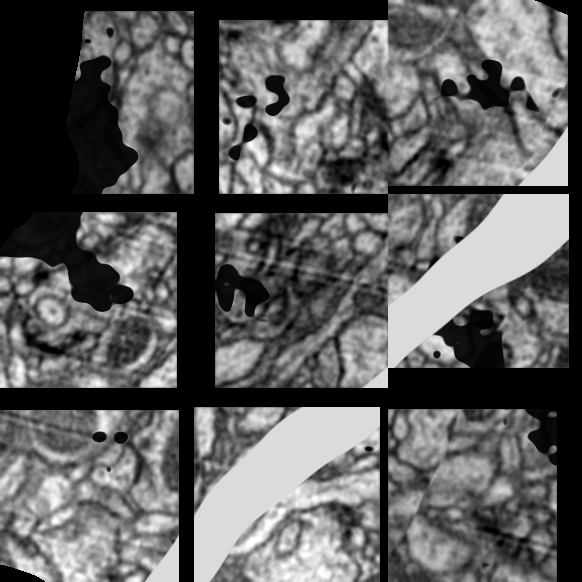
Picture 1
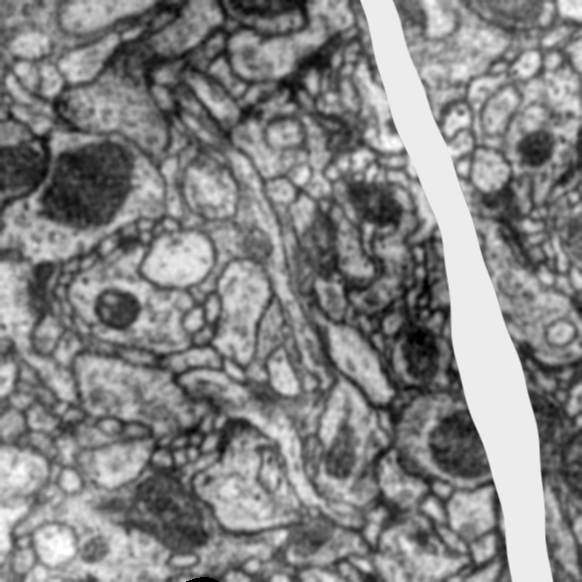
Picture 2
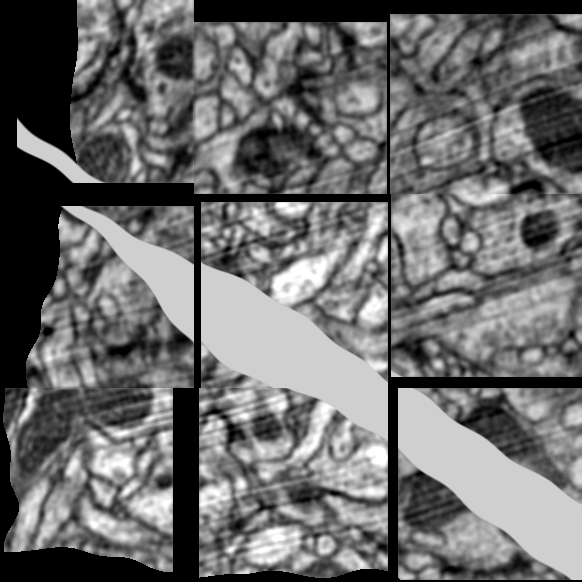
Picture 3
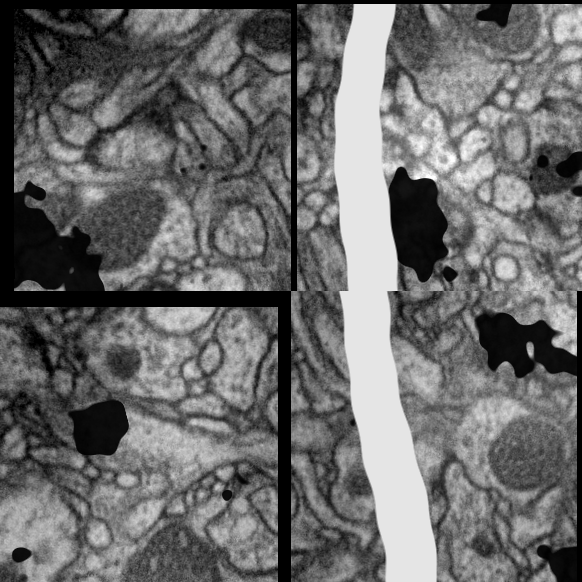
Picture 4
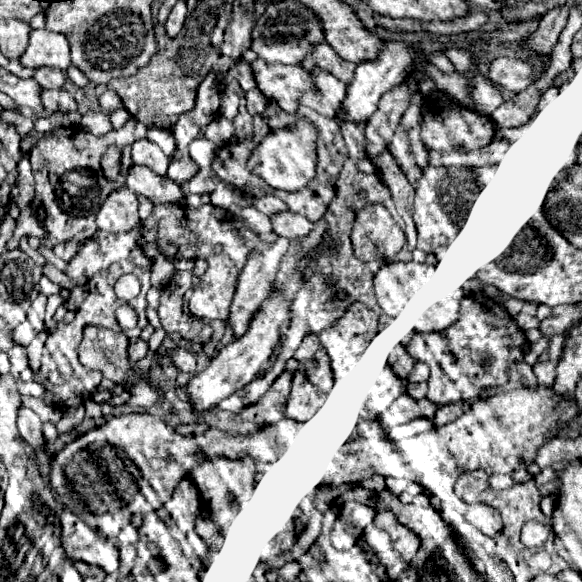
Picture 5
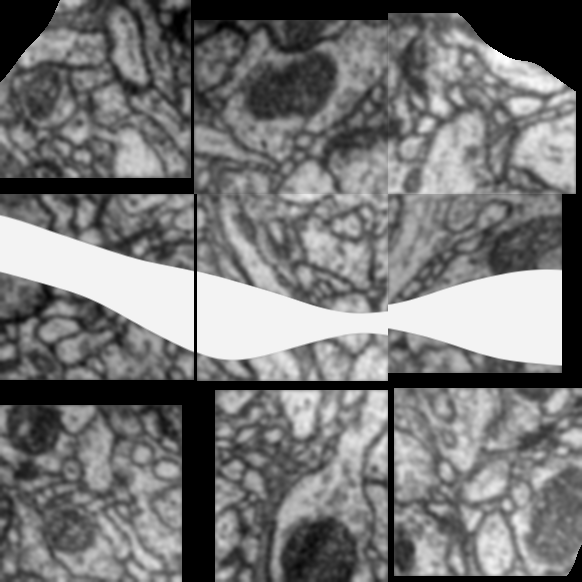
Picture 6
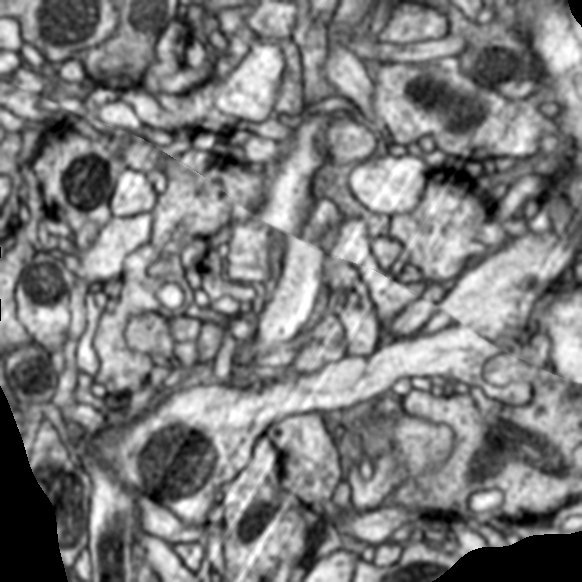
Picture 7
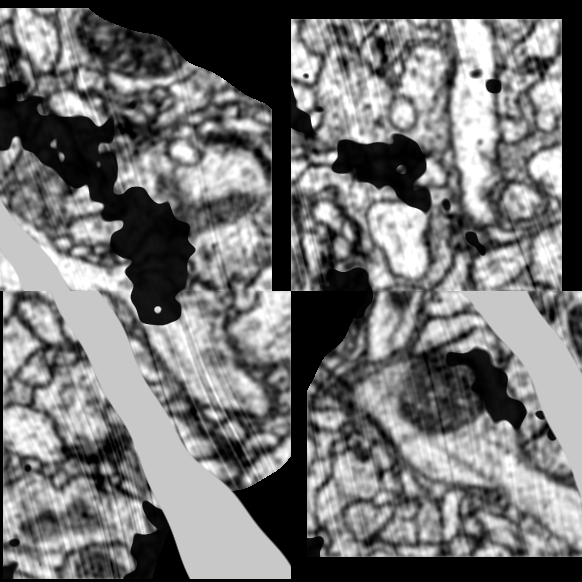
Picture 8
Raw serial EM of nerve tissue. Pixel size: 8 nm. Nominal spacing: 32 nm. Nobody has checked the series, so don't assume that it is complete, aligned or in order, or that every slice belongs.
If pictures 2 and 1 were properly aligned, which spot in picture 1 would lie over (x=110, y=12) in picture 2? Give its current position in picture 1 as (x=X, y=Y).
(x=530, y=82)

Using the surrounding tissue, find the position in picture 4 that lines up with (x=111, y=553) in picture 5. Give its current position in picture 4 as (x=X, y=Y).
(x=519, y=529)

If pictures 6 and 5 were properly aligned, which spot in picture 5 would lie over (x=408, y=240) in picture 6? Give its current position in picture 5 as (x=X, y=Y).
(x=429, y=450)

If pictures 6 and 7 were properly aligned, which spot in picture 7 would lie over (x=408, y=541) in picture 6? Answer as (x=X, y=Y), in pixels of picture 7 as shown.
(x=262, y=522)

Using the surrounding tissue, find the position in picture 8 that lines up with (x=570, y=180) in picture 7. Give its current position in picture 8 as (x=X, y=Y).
(x=242, y=458)

